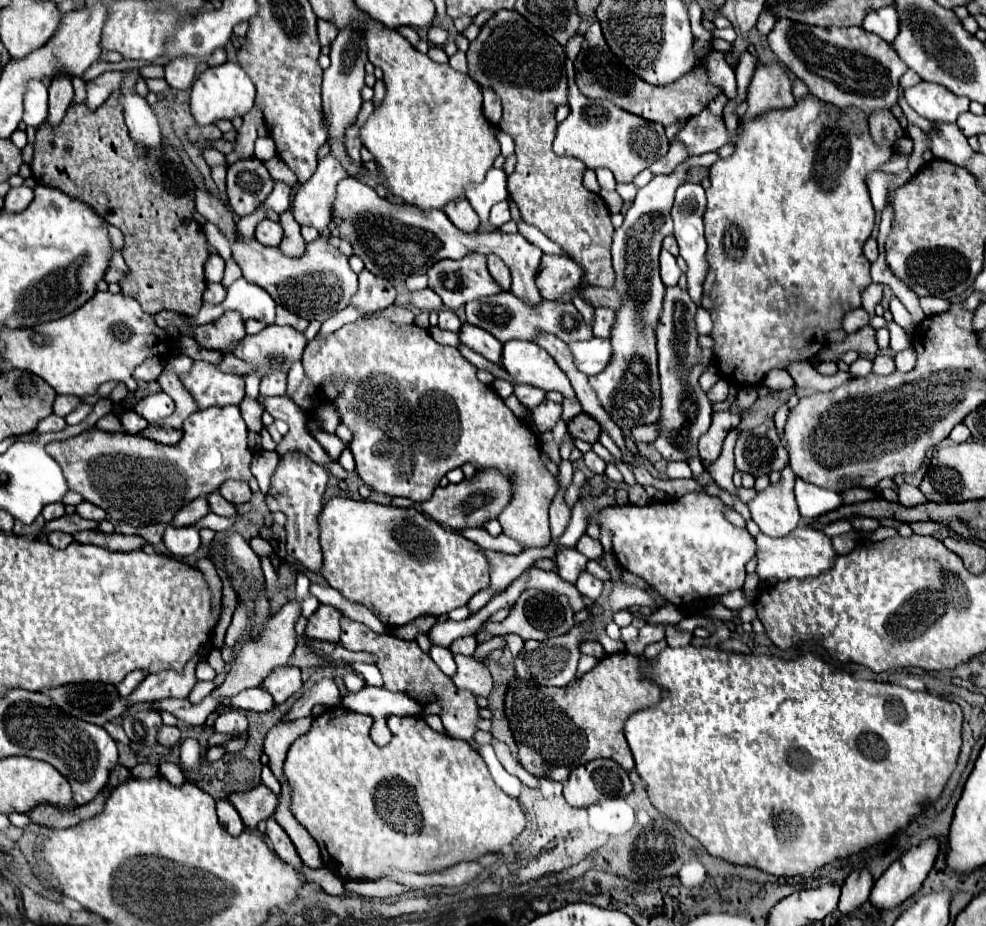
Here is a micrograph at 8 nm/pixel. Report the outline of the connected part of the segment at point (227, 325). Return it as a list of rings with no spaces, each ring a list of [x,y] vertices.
[[[234,310],[224,312],[218,320],[202,326],[192,328],[192,338],[206,350],[224,352],[230,342],[242,340],[246,336],[244,320],[240,314],[234,314]]]

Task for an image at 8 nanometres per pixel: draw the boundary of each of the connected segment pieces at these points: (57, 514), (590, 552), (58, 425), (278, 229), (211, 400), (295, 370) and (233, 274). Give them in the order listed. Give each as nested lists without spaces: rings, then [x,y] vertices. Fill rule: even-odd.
[[[54,502],[54,504],[50,504],[50,506],[44,506],[42,516],[44,516],[44,520],[62,518],[62,516],[64,516],[64,504],[62,504],[62,502]]]
[[[584,534],[584,536],[578,540],[576,550],[578,550],[580,554],[584,554],[588,560],[594,560],[594,558],[600,558],[600,556],[602,556],[602,544],[600,544],[598,540],[590,538],[588,534]]]
[[[50,414],[48,418],[42,418],[42,422],[38,422],[36,432],[38,432],[38,434],[42,434],[42,432],[60,432],[60,430],[64,430],[64,428],[66,428],[64,418],[60,418],[60,416],[56,416],[56,414]]]
[[[262,220],[256,226],[256,240],[264,246],[278,246],[282,240],[282,226],[280,222],[272,222],[272,220]]]
[[[194,362],[192,370],[182,378],[182,384],[192,392],[200,410],[204,410],[208,406],[240,404],[244,398],[244,378],[236,376],[236,374],[224,374],[216,366],[212,366],[210,362]]]
[[[301,362],[292,364],[287,377],[286,395],[292,396],[305,377],[303,365]]]
[[[230,258],[228,262],[226,262],[226,268],[224,268],[224,278],[222,278],[222,284],[228,288],[234,280],[238,280],[242,276],[242,270],[236,266],[236,262],[234,262],[234,258]]]

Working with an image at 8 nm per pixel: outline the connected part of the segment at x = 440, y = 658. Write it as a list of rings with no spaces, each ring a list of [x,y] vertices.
[[[432,646],[430,650],[432,660],[438,664],[438,668],[446,674],[446,676],[454,676],[456,674],[456,662],[452,658],[452,652],[442,648],[442,646]]]

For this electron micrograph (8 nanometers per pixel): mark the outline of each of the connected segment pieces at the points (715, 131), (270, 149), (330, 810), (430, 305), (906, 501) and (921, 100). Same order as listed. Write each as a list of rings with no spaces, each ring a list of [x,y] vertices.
[[[708,108],[696,118],[690,118],[688,124],[678,132],[678,138],[684,142],[690,156],[714,152],[730,142],[723,118],[715,116]]]
[[[266,136],[266,138],[258,138],[258,140],[256,140],[254,156],[256,156],[258,160],[266,162],[266,160],[270,160],[274,154],[276,154],[276,148],[274,148],[274,140],[272,140],[270,136]]]
[[[342,706],[336,708],[328,708],[322,716],[314,718],[314,726],[308,734],[300,736],[288,750],[288,756],[284,760],[284,776],[286,782],[292,790],[292,802],[290,802],[290,810],[294,814],[294,818],[310,832],[310,836],[318,842],[320,852],[322,852],[322,860],[324,866],[330,868],[334,874],[338,874],[344,880],[376,880],[380,878],[388,868],[394,866],[406,866],[406,872],[416,872],[416,874],[432,874],[438,870],[446,870],[454,864],[460,862],[472,862],[478,860],[484,854],[490,852],[500,852],[502,848],[506,848],[514,838],[518,838],[522,834],[522,830],[526,828],[526,818],[522,818],[522,810],[516,798],[510,798],[508,794],[504,794],[492,780],[488,766],[484,764],[482,756],[470,748],[464,740],[454,740],[450,736],[438,734],[434,732],[422,716],[418,718],[398,718],[398,716],[390,716],[388,718],[388,728],[392,730],[392,740],[388,746],[376,746],[370,738],[370,728],[372,728],[374,720],[370,716],[364,714],[356,714],[356,712],[348,712]]]
[[[424,288],[424,290],[418,290],[418,292],[410,294],[410,304],[420,308],[420,310],[432,312],[432,310],[438,310],[442,306],[442,300],[440,300],[440,296],[434,290]]]
[[[910,484],[900,486],[898,496],[900,496],[900,504],[902,504],[902,506],[918,506],[918,504],[924,504],[924,502],[926,502],[924,494],[922,494],[918,488],[910,486]]]
[[[918,82],[916,86],[906,90],[906,102],[926,120],[942,120],[956,122],[958,114],[968,110],[970,100],[964,96],[956,96],[940,84]]]

